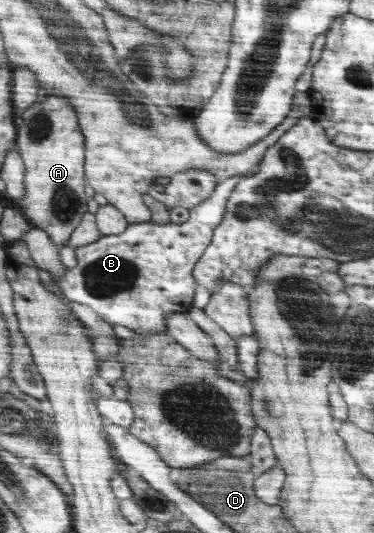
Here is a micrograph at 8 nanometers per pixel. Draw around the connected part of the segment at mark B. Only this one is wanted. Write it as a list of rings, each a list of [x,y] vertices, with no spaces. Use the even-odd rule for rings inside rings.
[[[257,167],[244,175],[226,178],[220,182],[208,199],[190,210],[189,218],[184,223],[176,224],[171,221],[160,225],[157,222],[146,221],[128,224],[122,233],[100,236],[94,243],[75,248],[76,265],[69,269],[62,279],[56,280],[56,285],[62,289],[68,300],[90,307],[110,325],[123,325],[136,334],[168,333],[166,319],[176,313],[187,314],[192,307],[196,289],[194,270],[197,261],[212,243],[213,233],[224,219],[233,189],[237,187],[239,181],[256,174]]]

